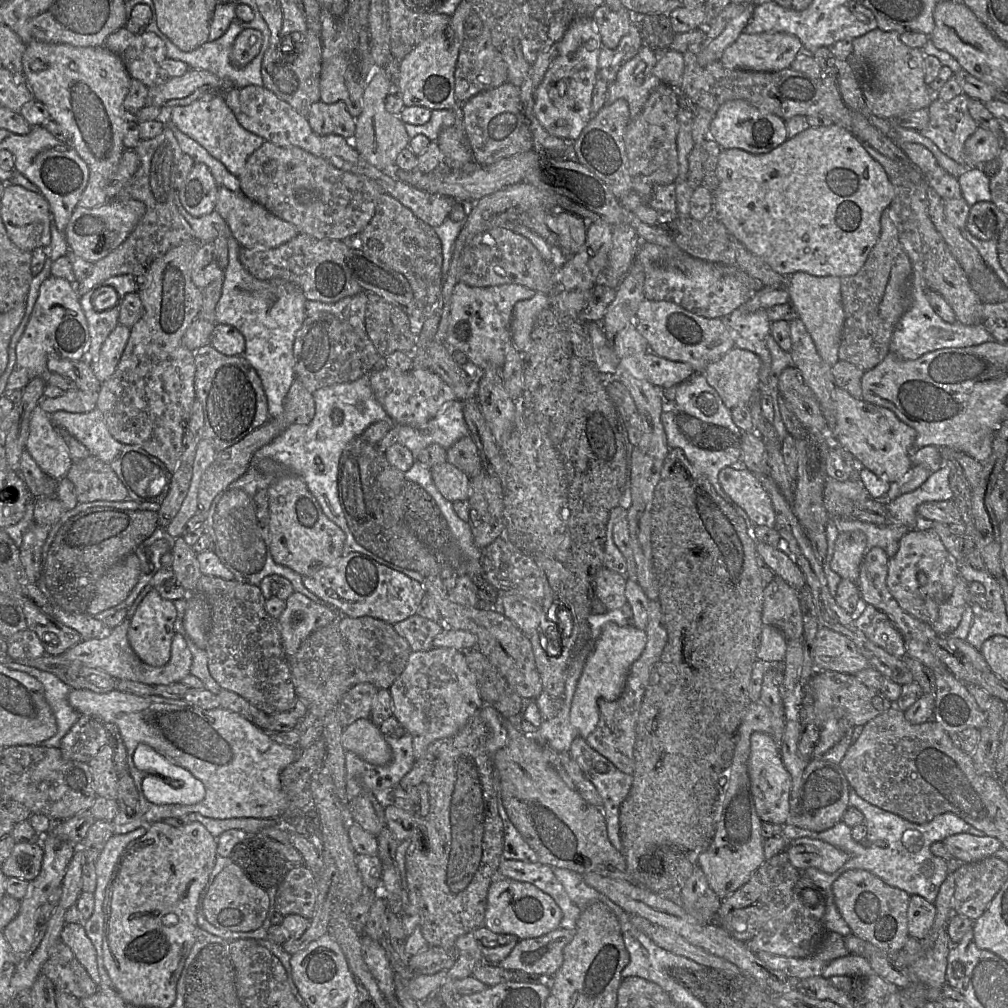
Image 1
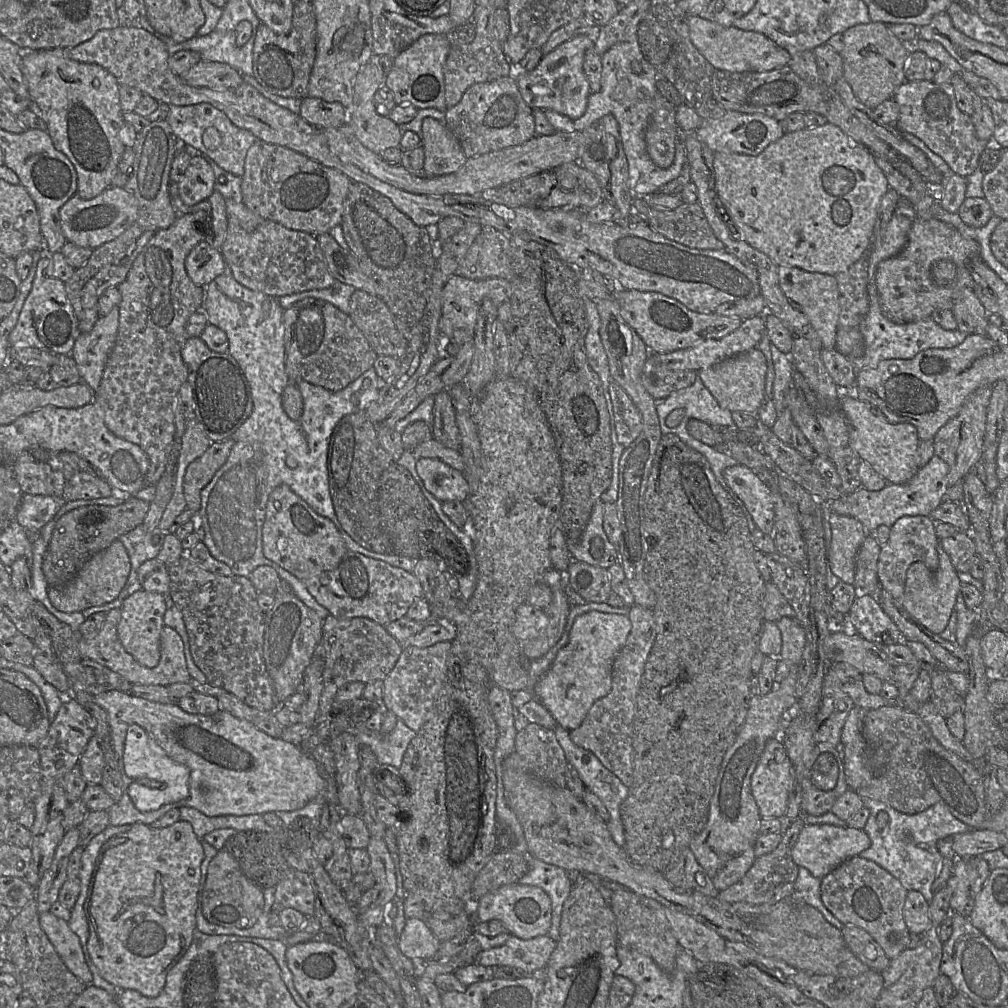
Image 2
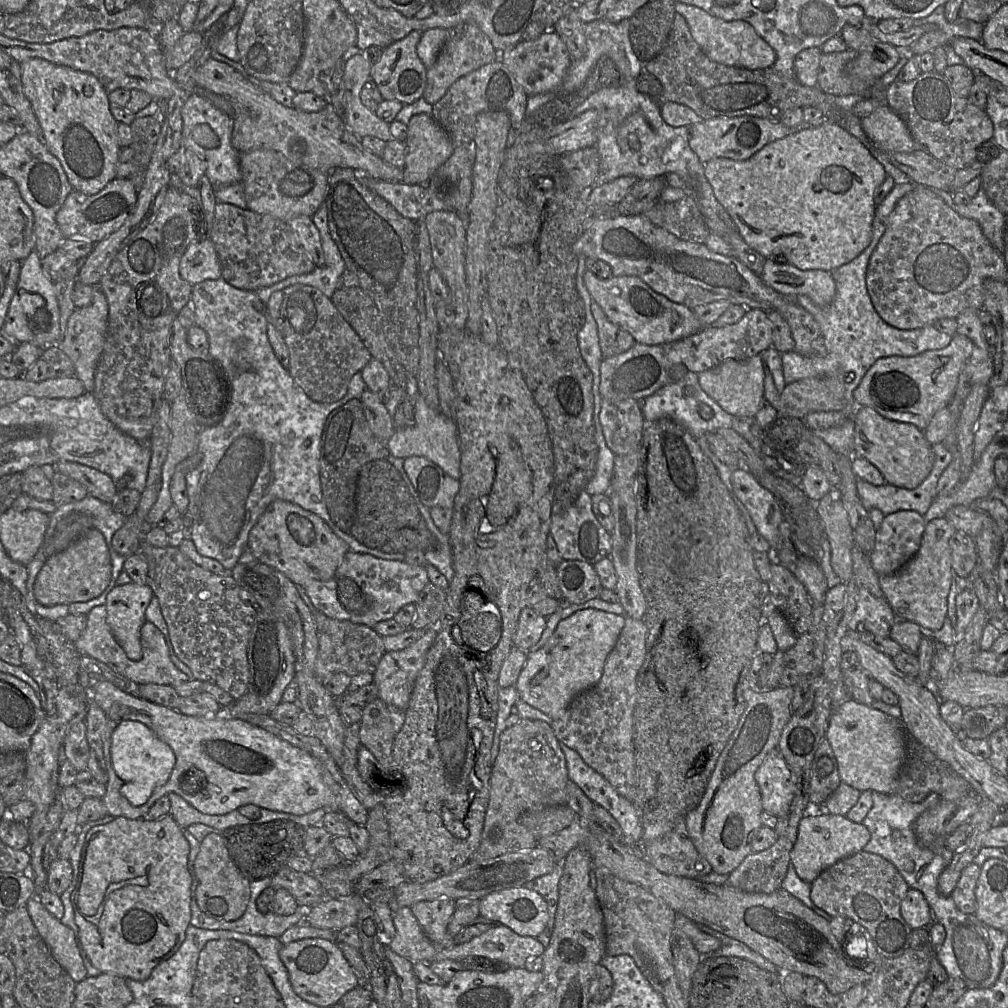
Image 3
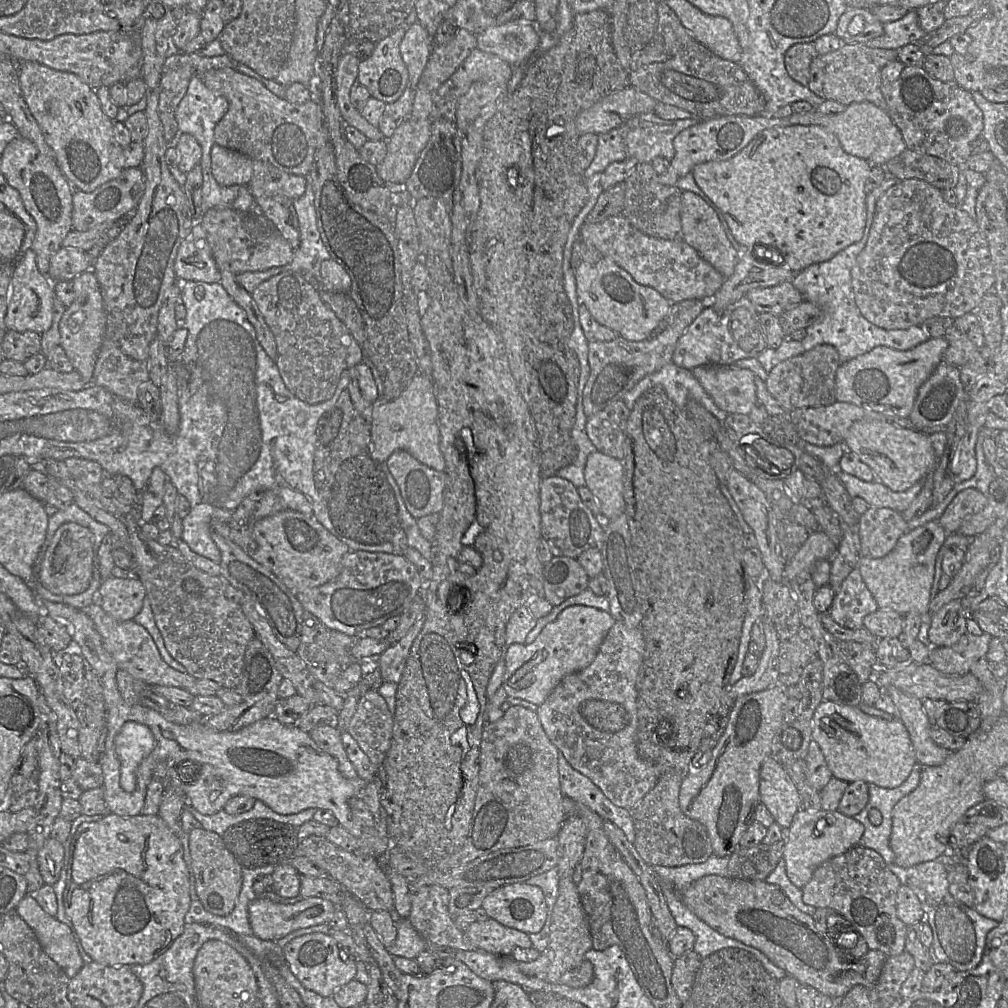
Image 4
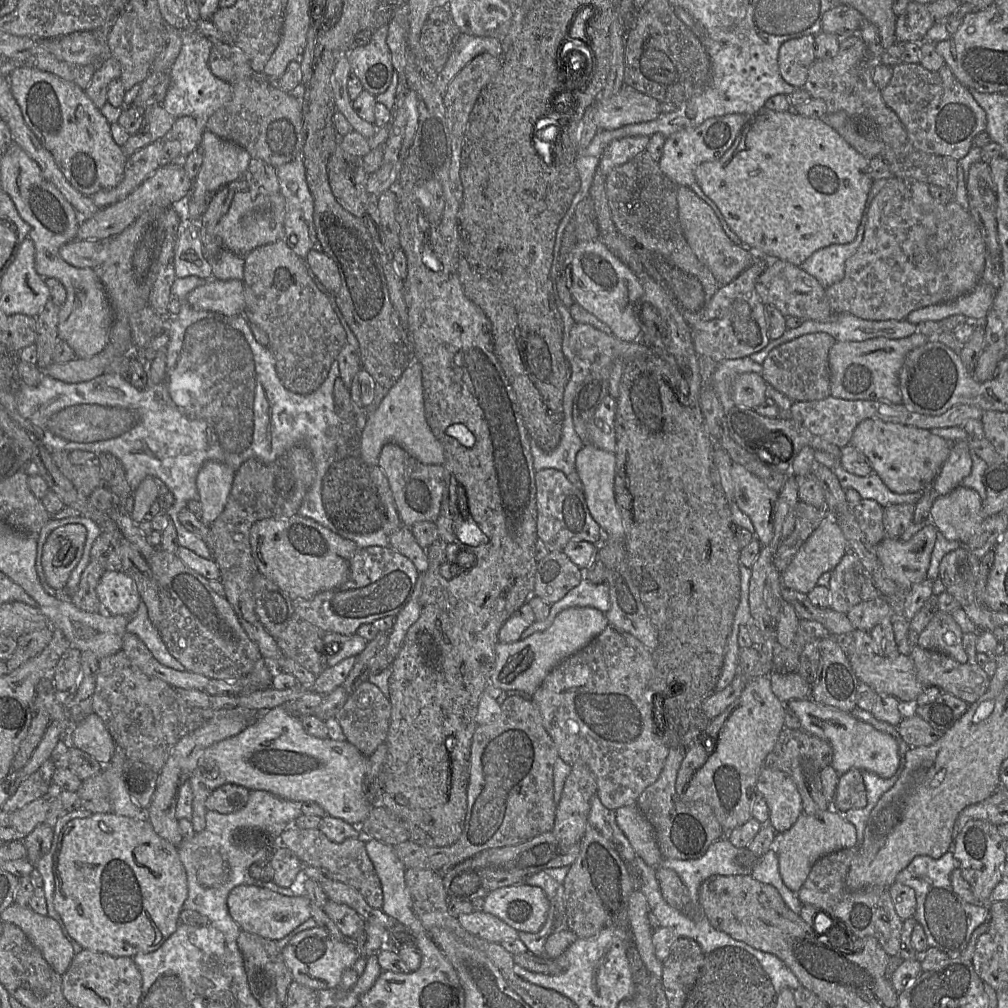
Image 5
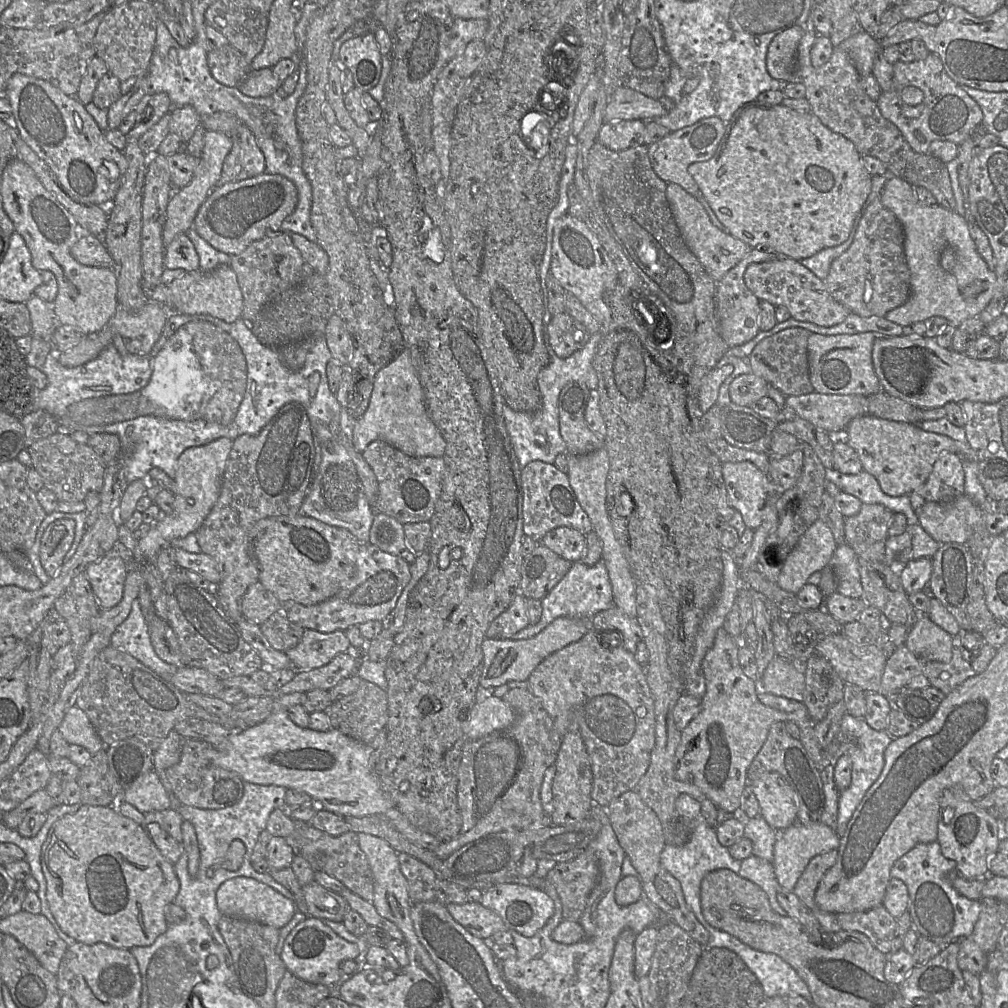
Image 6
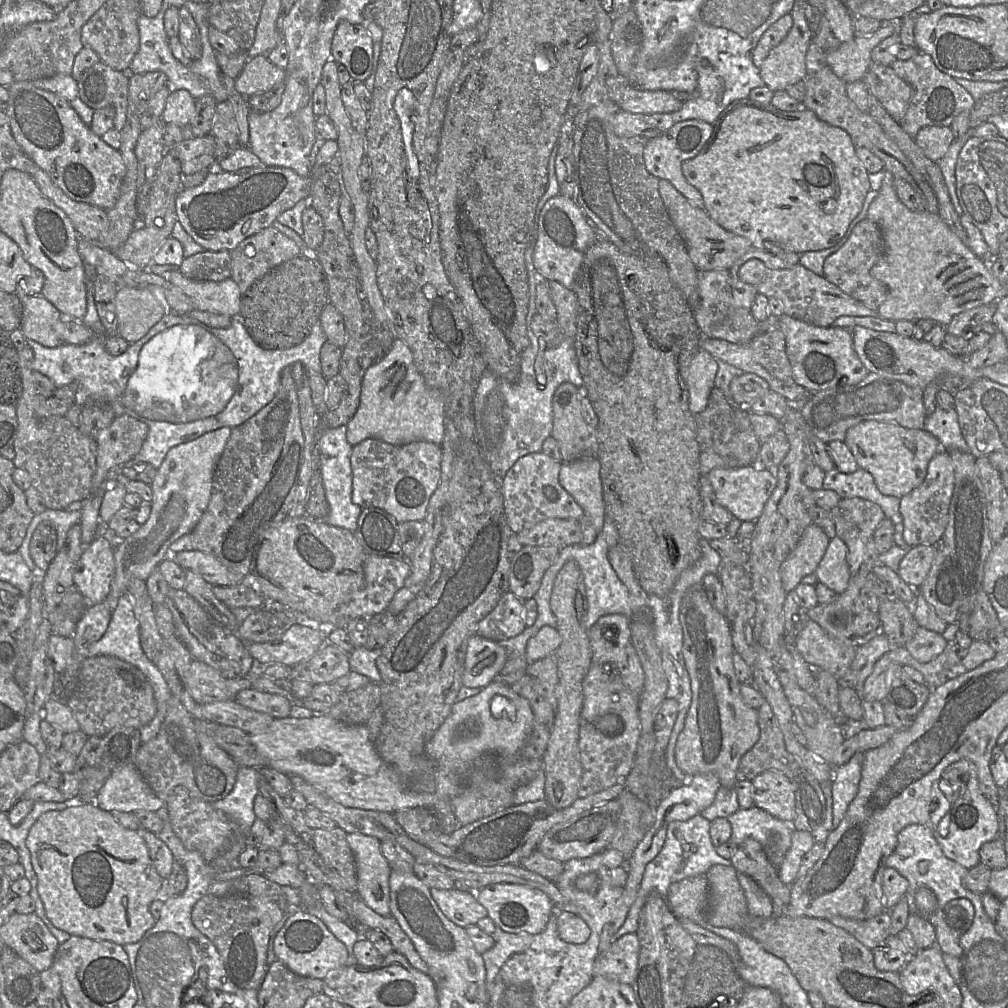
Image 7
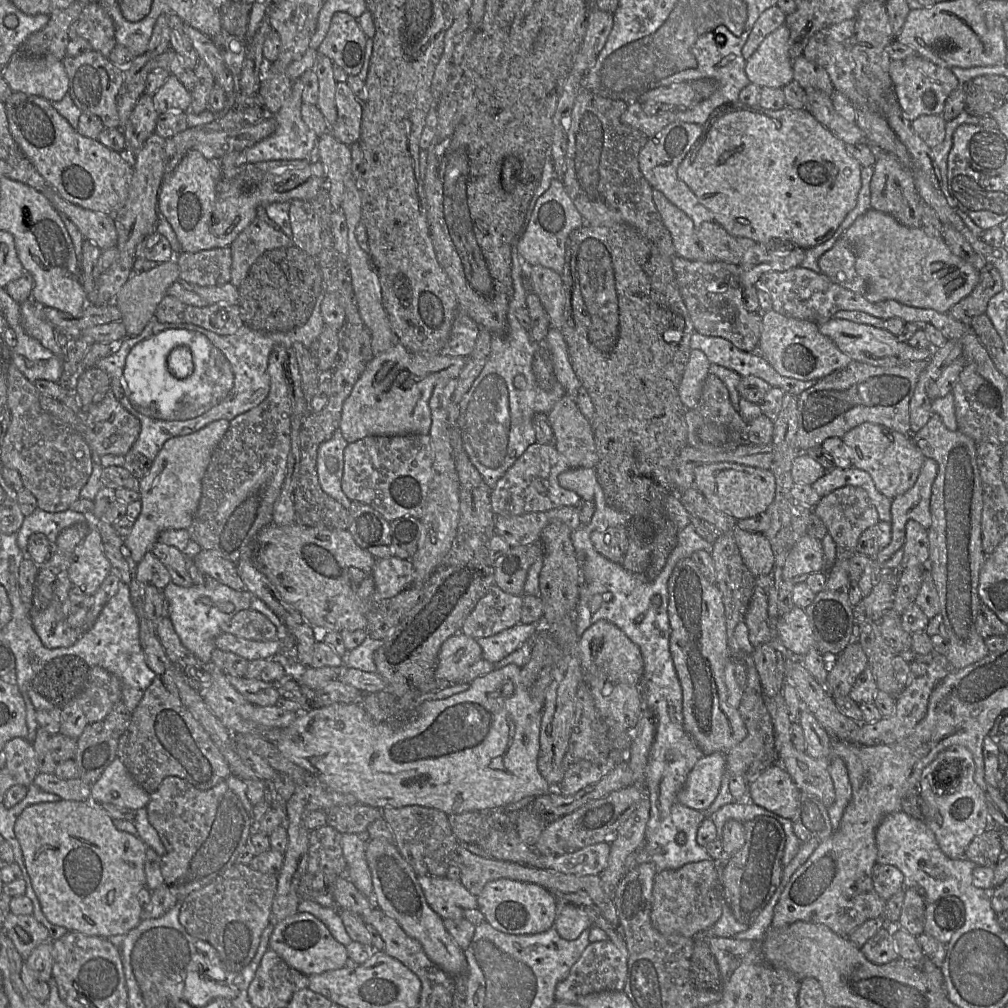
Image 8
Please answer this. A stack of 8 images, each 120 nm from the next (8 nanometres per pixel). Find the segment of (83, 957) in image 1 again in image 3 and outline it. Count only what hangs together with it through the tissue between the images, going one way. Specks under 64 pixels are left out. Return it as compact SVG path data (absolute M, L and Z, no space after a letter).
M36 896L28 900L25 906L55 960L76 983L86 979L88 973L73 930L48 912Z

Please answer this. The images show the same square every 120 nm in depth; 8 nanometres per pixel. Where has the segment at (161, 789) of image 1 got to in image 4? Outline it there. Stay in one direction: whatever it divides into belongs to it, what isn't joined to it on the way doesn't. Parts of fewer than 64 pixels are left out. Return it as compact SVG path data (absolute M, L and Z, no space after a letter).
M126 722L116 735L114 745L121 765L120 785L126 792L133 792L137 786L137 769L156 746L154 735L146 725Z

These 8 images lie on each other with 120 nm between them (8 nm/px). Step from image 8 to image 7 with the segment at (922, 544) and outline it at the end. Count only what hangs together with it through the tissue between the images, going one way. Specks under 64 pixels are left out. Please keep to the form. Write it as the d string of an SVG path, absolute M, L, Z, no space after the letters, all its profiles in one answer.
M935 546L911 547L899 564L898 575L908 585L919 588L929 573L935 555Z

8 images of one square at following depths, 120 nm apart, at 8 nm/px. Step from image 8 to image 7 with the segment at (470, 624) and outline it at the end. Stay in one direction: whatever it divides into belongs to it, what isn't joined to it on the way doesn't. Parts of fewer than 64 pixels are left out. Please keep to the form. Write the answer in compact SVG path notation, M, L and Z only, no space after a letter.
M511 591L505 592L494 609L477 625L476 634L502 641L520 634L526 627L523 601Z

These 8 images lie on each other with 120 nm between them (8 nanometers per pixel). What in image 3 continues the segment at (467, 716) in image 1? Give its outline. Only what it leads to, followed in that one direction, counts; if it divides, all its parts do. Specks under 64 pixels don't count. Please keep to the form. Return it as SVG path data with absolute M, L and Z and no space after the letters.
M435 629L424 631L424 635L408 647L386 652L372 674L379 698L403 712L408 707L415 680L436 637Z

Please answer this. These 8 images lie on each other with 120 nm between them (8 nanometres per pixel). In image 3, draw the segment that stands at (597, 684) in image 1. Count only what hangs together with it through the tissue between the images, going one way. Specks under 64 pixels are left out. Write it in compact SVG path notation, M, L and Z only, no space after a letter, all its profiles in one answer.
M594 608L576 611L561 620L542 648L528 652L515 684L520 699L553 720L561 718L578 694L598 683L624 625L625 616Z

